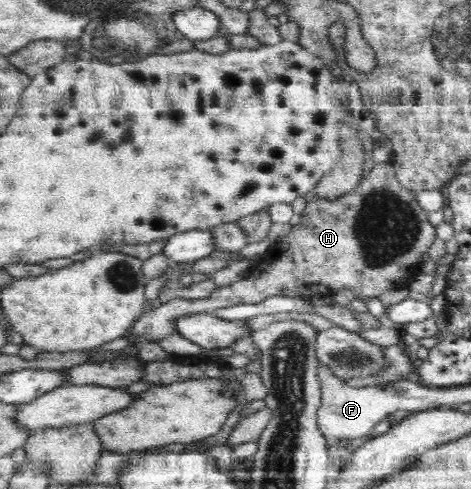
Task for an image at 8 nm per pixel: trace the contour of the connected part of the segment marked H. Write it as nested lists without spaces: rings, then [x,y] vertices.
[[[391,162],[377,164],[357,188],[343,197],[325,201],[313,196],[311,200],[307,200],[301,223],[293,227],[282,241],[270,246],[263,255],[267,266],[259,266],[251,278],[239,279],[231,286],[217,287],[208,298],[176,299],[144,311],[123,337],[158,341],[175,331],[175,322],[183,315],[212,314],[217,308],[235,304],[259,304],[269,296],[287,296],[293,290],[303,296],[333,296],[341,290],[351,288],[359,300],[380,298],[387,290],[407,288],[407,282],[414,281],[415,274],[407,272],[413,272],[419,266],[419,258],[427,254],[431,242],[435,240],[436,230],[433,224],[427,222],[427,214],[416,200],[416,193],[399,183]]]

